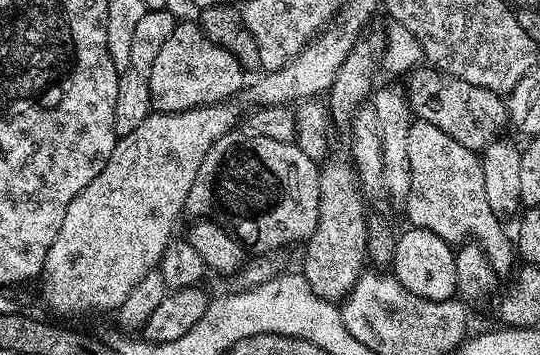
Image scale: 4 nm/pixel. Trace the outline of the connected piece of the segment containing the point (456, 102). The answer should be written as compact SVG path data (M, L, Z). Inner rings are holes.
M421 66L408 77L409 109L417 120L426 120L448 132L464 148L484 150L507 120L507 104L498 93L483 86L471 86L463 78L448 76L432 66ZM413 76L413 77L412 77Z

